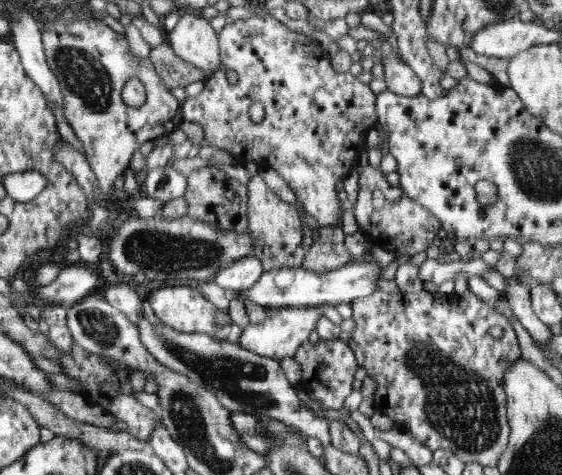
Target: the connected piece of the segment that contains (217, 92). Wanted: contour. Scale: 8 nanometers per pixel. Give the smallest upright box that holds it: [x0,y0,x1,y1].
[183,16,378,228]

